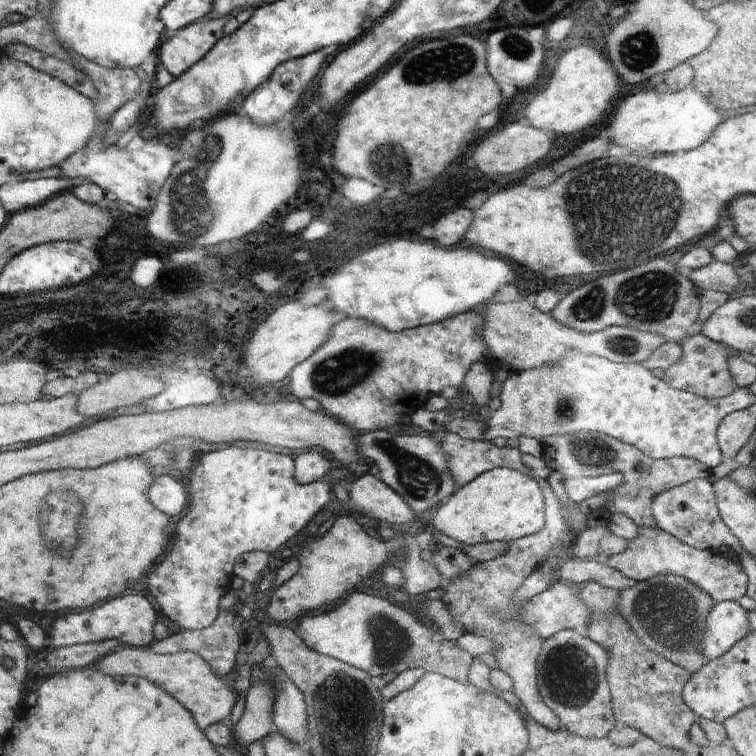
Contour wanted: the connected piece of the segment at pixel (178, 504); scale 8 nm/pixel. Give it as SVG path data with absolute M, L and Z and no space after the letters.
M174 475L160 476L152 488L154 490L149 490L150 498L154 498L154 506L158 506L158 510L166 510L170 516L176 516L184 510L188 500L186 490L178 480L174 480Z

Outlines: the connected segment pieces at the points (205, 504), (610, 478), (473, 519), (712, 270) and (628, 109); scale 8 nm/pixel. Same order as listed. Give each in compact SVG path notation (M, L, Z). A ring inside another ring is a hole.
M222 446L222 450L214 450L201 454L196 466L187 474L190 478L185 478L189 486L190 512L183 515L184 518L178 522L178 534L177 537L174 537L174 546L172 546L170 554L166 554L166 558L154 568L154 574L150 574L150 578L146 578L148 590L154 594L158 606L161 606L165 620L169 619L171 622L176 622L184 631L208 629L214 620L217 620L216 616L218 616L218 608L220 608L220 598L226 594L226 588L228 588L230 578L232 578L232 566L234 566L236 559L248 551L264 551L269 553L278 550L302 526L306 526L318 510L322 510L328 504L328 500L330 500L330 488L328 488L328 484L324 484L324 481L300 484L296 480L296 476L294 476L296 472L296 460L297 458L292 453L284 455L278 452L269 452L268 450L262 450L262 446Z
M621 472L607 473L597 477L565 478L564 484L568 498L579 505L583 500L602 492L614 490L623 479Z
M498 467L483 472L480 476L461 486L444 504L440 504L430 515L430 522L442 534L458 540L463 545L516 541L520 537L540 532L545 526L544 494L533 474L508 467Z
M712 260L709 265L693 270L691 281L706 290L726 292L732 298L751 285L748 284L745 287L740 287L738 285L739 278L736 277L735 269L736 266L730 263L721 263L720 261ZM736 286L738 286L738 291L729 294L732 288L736 288Z
M688 88L682 91L640 90L628 94L618 106L610 122L612 146L624 147L636 154L661 155L676 152L685 153L697 149L714 134L724 120L718 107L702 93Z

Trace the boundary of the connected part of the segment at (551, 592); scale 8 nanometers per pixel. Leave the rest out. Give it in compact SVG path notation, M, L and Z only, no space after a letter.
M556 579L548 589L522 603L521 619L527 625L533 626L543 640L562 629L575 629L584 633L589 621L590 609L578 596L580 587L578 584Z

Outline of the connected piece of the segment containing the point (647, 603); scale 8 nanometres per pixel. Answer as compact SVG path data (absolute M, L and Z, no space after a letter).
M666 573L621 591L619 611L650 650L670 658L672 664L682 666L693 675L710 661L701 645L705 637L706 617L715 603L709 594L687 578Z

